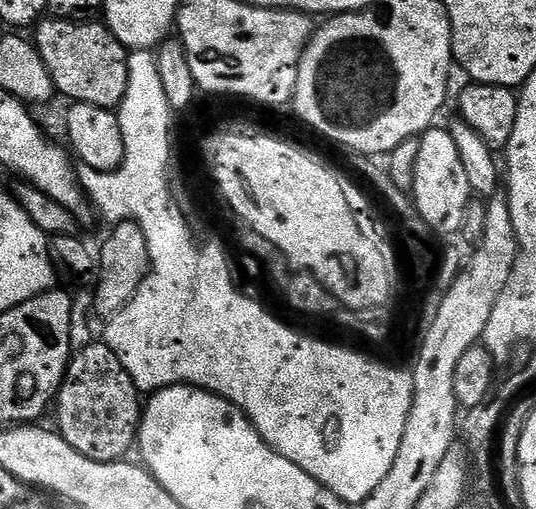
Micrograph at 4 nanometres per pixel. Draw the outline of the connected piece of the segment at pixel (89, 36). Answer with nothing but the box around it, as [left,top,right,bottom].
[33,18,129,109]

